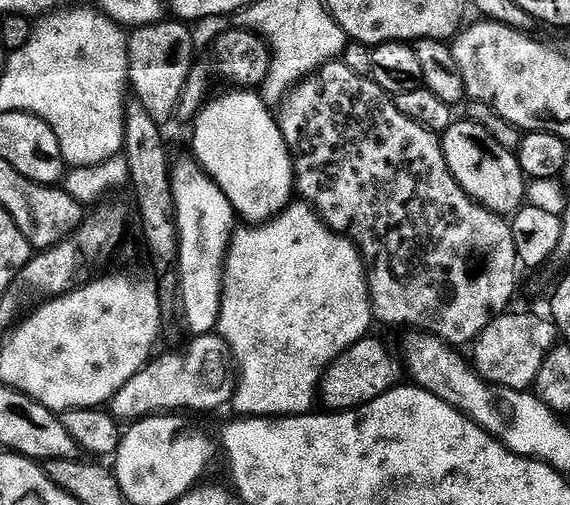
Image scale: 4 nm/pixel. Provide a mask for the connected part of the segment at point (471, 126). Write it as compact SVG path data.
M452 122L451 127L447 131L442 132L441 142L443 144L443 152L445 153L445 161L449 165L453 177L459 182L463 192L475 200L479 206L487 207L495 214L504 217L515 215L524 206L525 199L523 199L523 194L526 193L526 185L528 186L528 184L525 182L525 176L516 152L512 148L510 151L509 148L502 147L481 124Z

